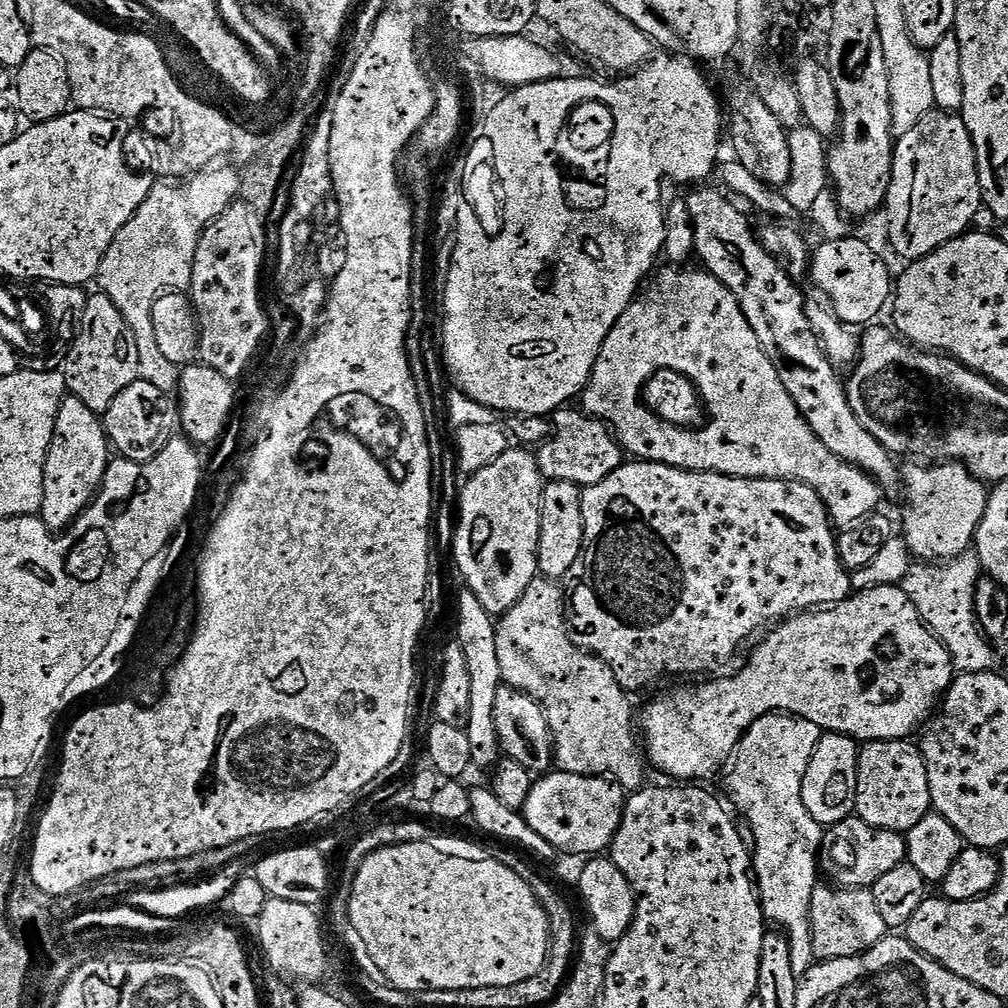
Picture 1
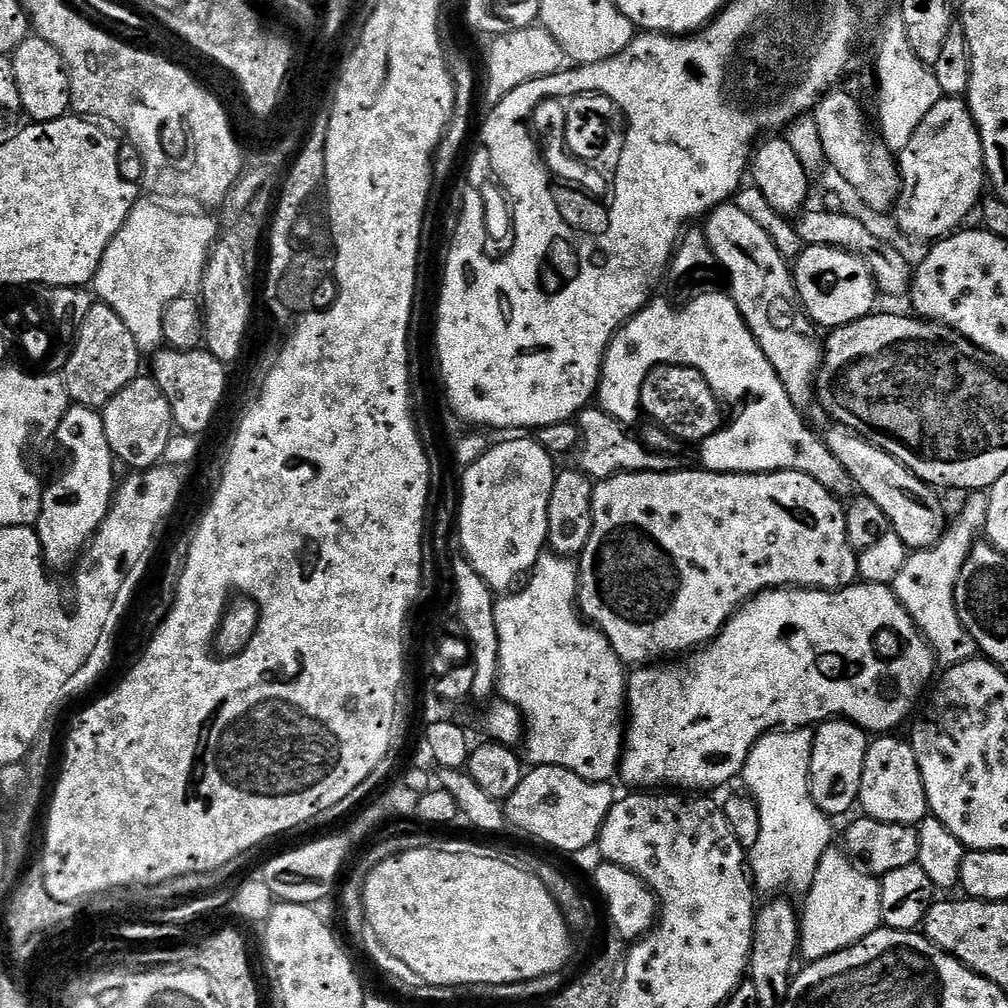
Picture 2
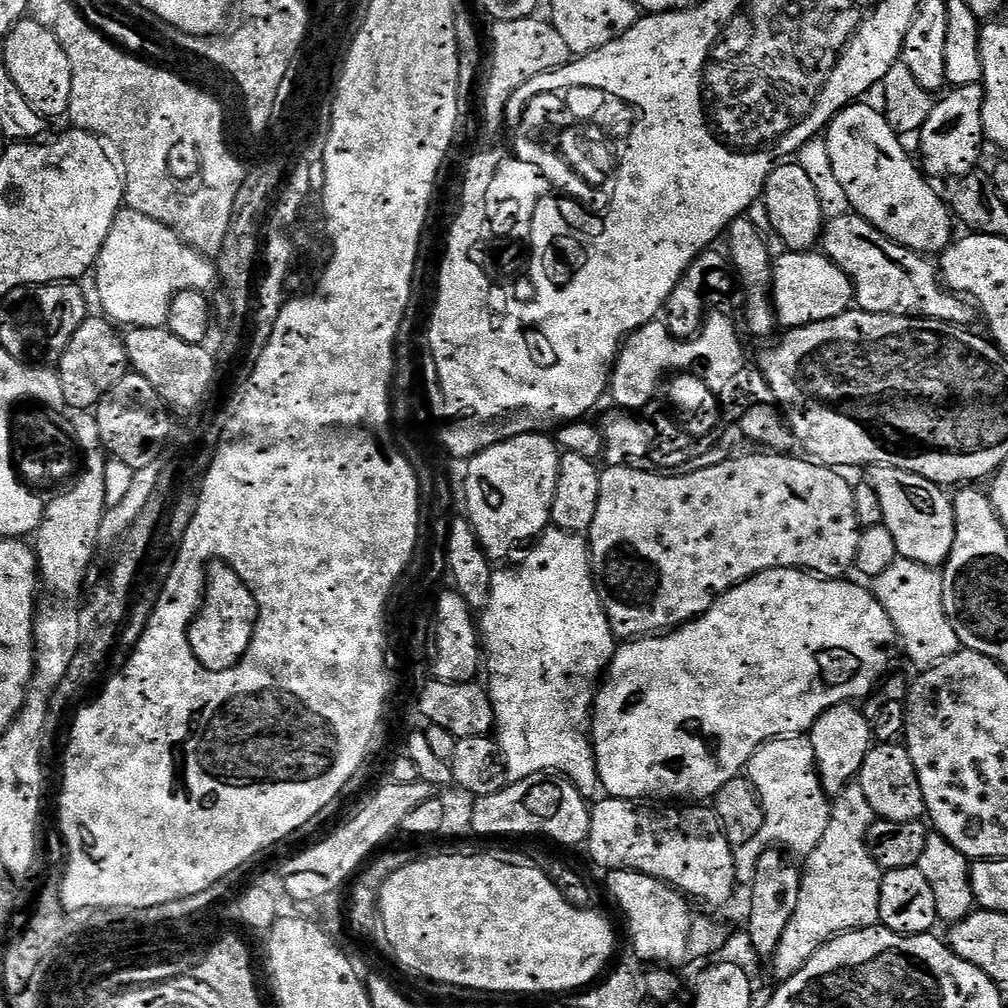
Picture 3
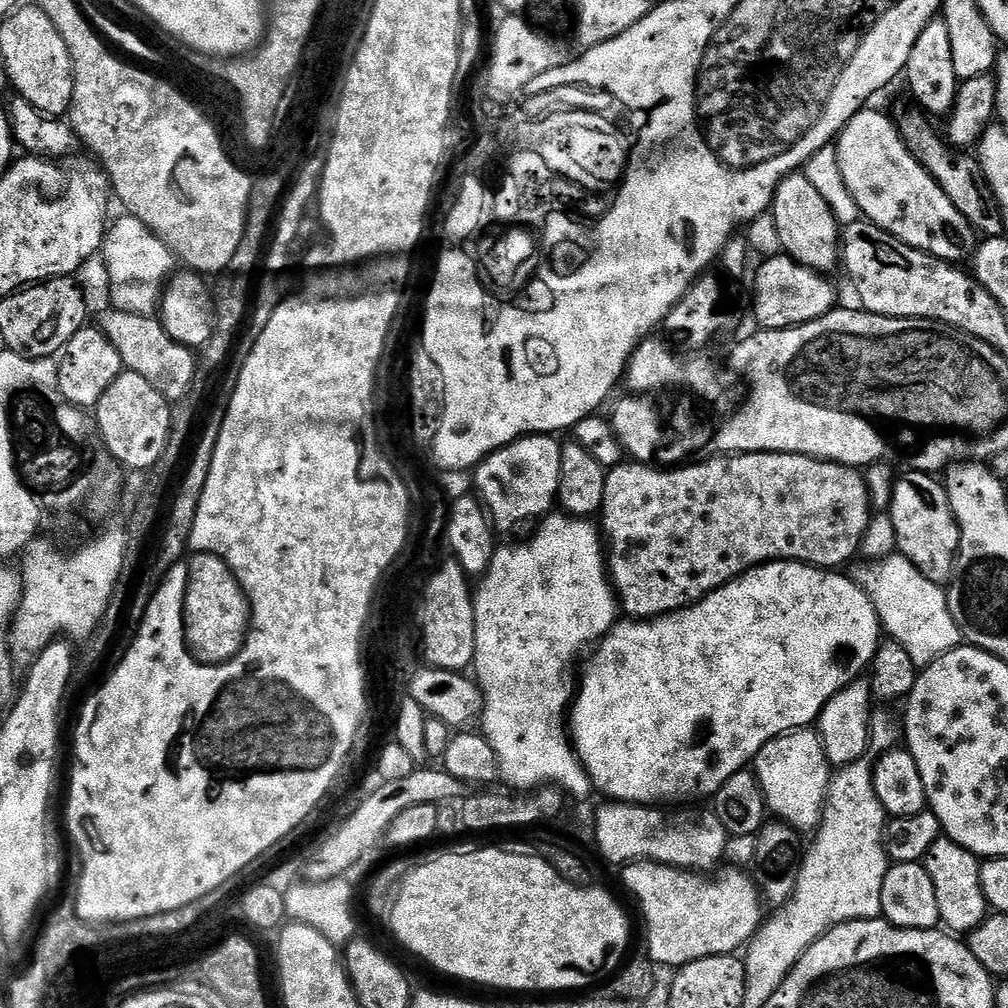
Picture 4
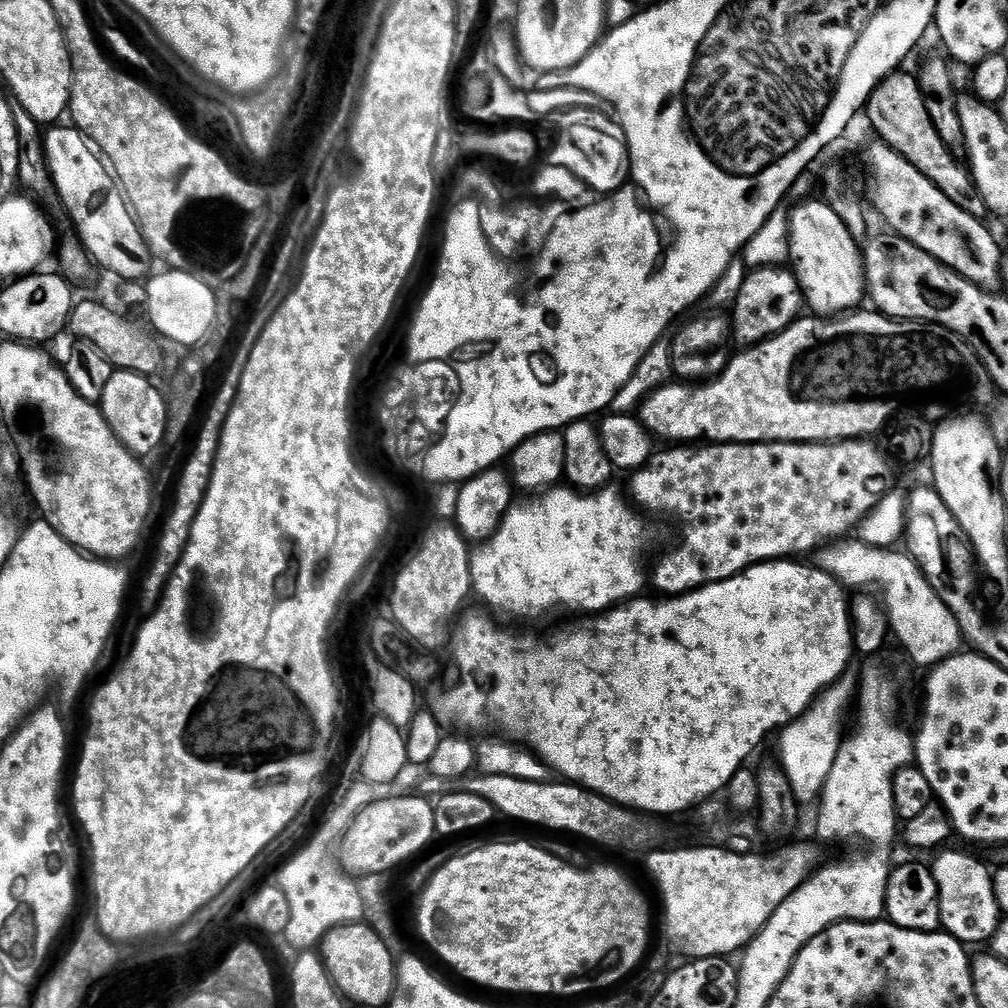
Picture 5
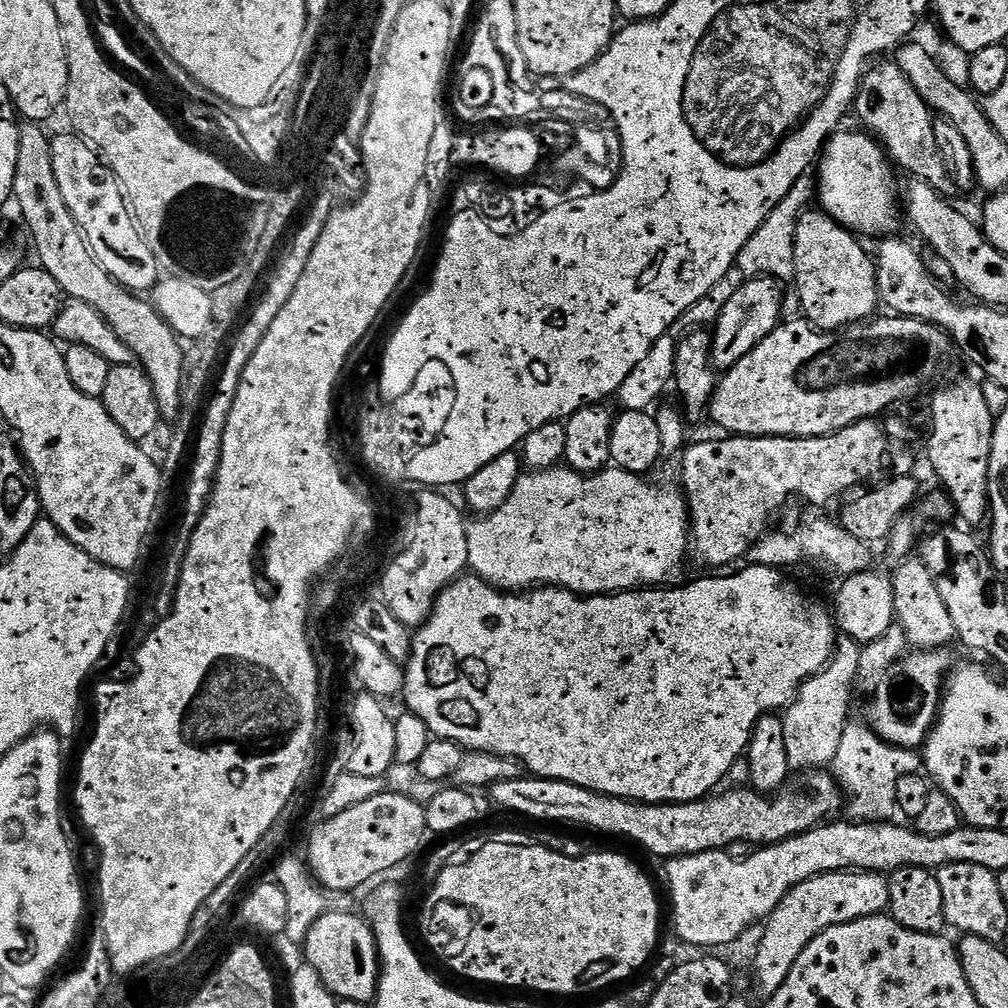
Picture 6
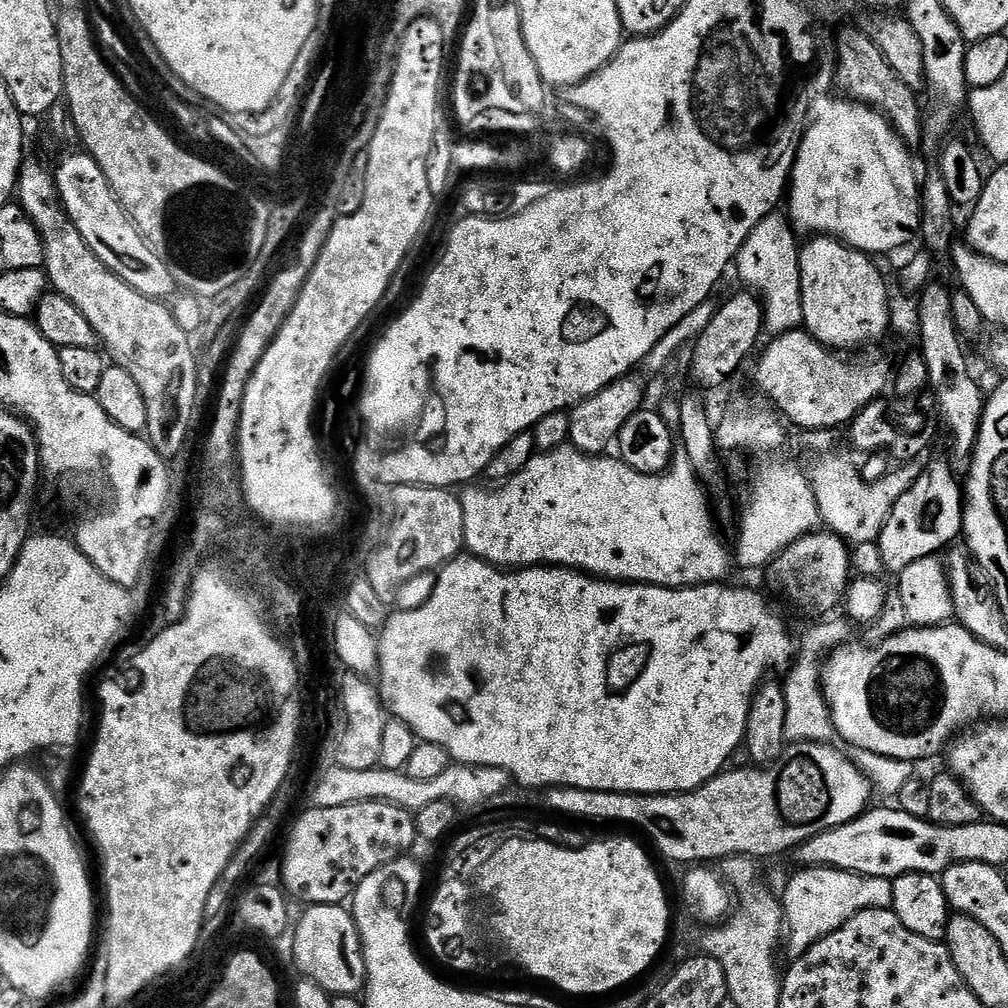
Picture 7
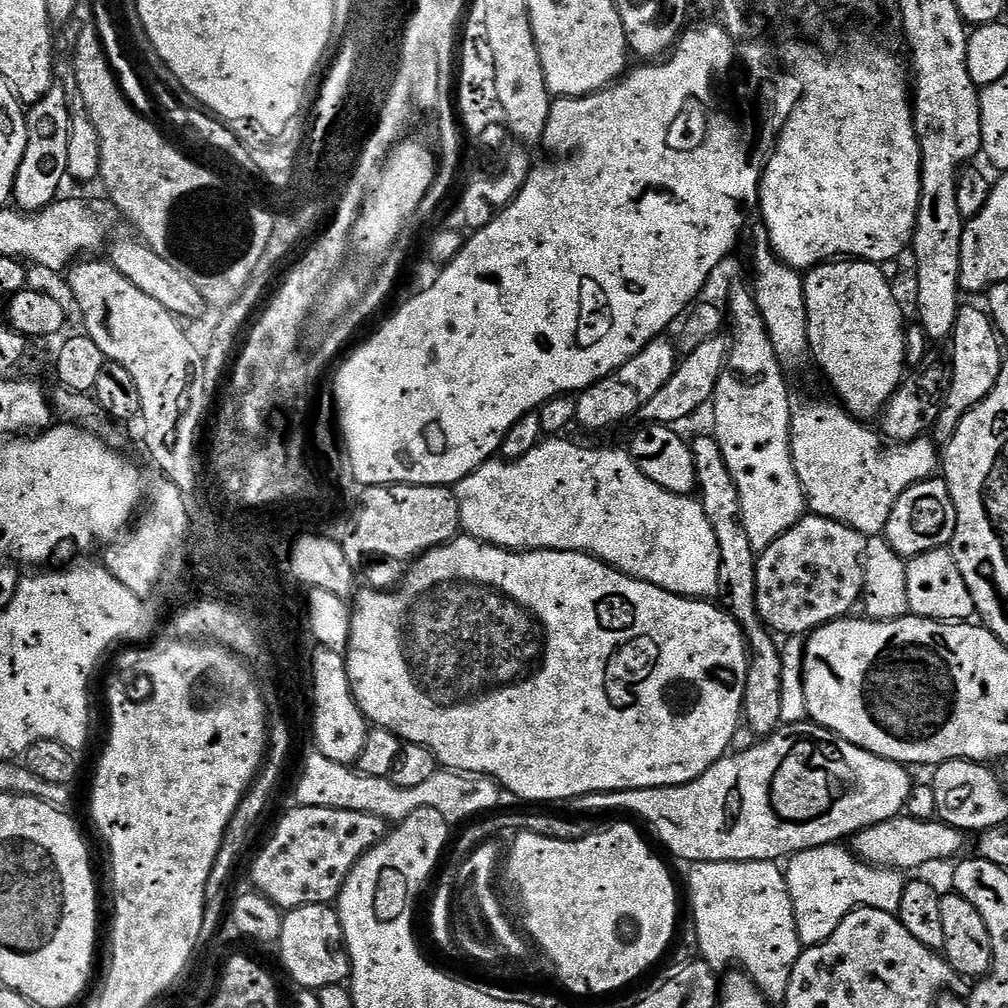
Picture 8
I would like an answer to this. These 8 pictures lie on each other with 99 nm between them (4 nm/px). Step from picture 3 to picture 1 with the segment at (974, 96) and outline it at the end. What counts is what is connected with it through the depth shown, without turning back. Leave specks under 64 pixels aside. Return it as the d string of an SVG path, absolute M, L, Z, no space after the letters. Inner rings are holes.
M933 110L925 114L912 130L895 141L892 153L892 177L888 187L886 215L890 242L901 261L921 260L946 242L957 240L973 227L972 219L982 212L982 197L978 182L976 151L963 115Z

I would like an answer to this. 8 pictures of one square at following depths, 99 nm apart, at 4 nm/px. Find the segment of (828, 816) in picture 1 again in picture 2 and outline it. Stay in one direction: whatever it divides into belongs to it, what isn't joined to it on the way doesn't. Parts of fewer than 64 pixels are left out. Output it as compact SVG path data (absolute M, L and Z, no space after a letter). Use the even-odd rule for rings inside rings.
M843 718L823 721L813 735L811 750L811 797L830 818L844 816L857 807L862 786L862 766L866 766L866 754L870 736L865 729Z

